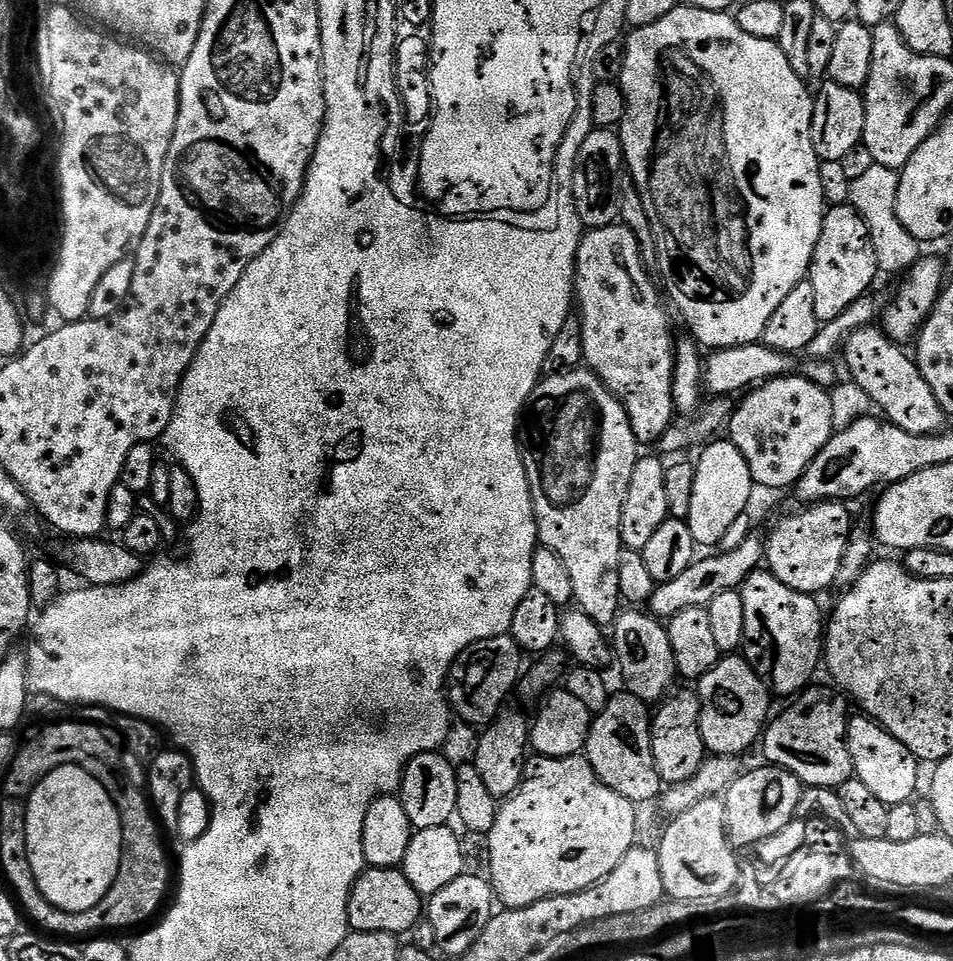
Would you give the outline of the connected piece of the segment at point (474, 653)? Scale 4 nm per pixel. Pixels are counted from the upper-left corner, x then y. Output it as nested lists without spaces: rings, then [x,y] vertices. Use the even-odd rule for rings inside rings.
[[[510,634],[486,638],[462,650],[446,677],[446,695],[453,713],[459,719],[461,716],[468,724],[491,724],[507,705],[504,703],[507,702],[508,695],[517,691],[525,667],[524,660],[525,653],[521,652],[518,642],[514,642]]]

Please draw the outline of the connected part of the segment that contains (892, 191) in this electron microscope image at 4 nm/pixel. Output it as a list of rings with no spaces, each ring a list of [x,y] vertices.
[[[876,165],[870,168],[869,173],[862,174],[861,178],[852,181],[851,198],[849,203],[858,210],[863,221],[866,222],[875,256],[878,258],[880,271],[905,271],[921,259],[921,241],[910,234],[896,214],[897,190],[900,181],[899,173],[888,167]]]

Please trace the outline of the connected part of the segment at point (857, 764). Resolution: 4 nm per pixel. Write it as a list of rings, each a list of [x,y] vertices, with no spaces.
[[[856,714],[849,719],[848,749],[855,779],[862,781],[882,803],[889,806],[901,804],[917,795],[915,792],[920,784],[921,761],[872,717]]]

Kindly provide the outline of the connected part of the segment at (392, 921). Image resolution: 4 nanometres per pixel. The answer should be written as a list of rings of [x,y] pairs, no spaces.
[[[365,867],[354,882],[348,899],[348,927],[352,932],[377,932],[400,938],[411,933],[426,912],[425,897],[410,886],[406,874],[400,868]]]

